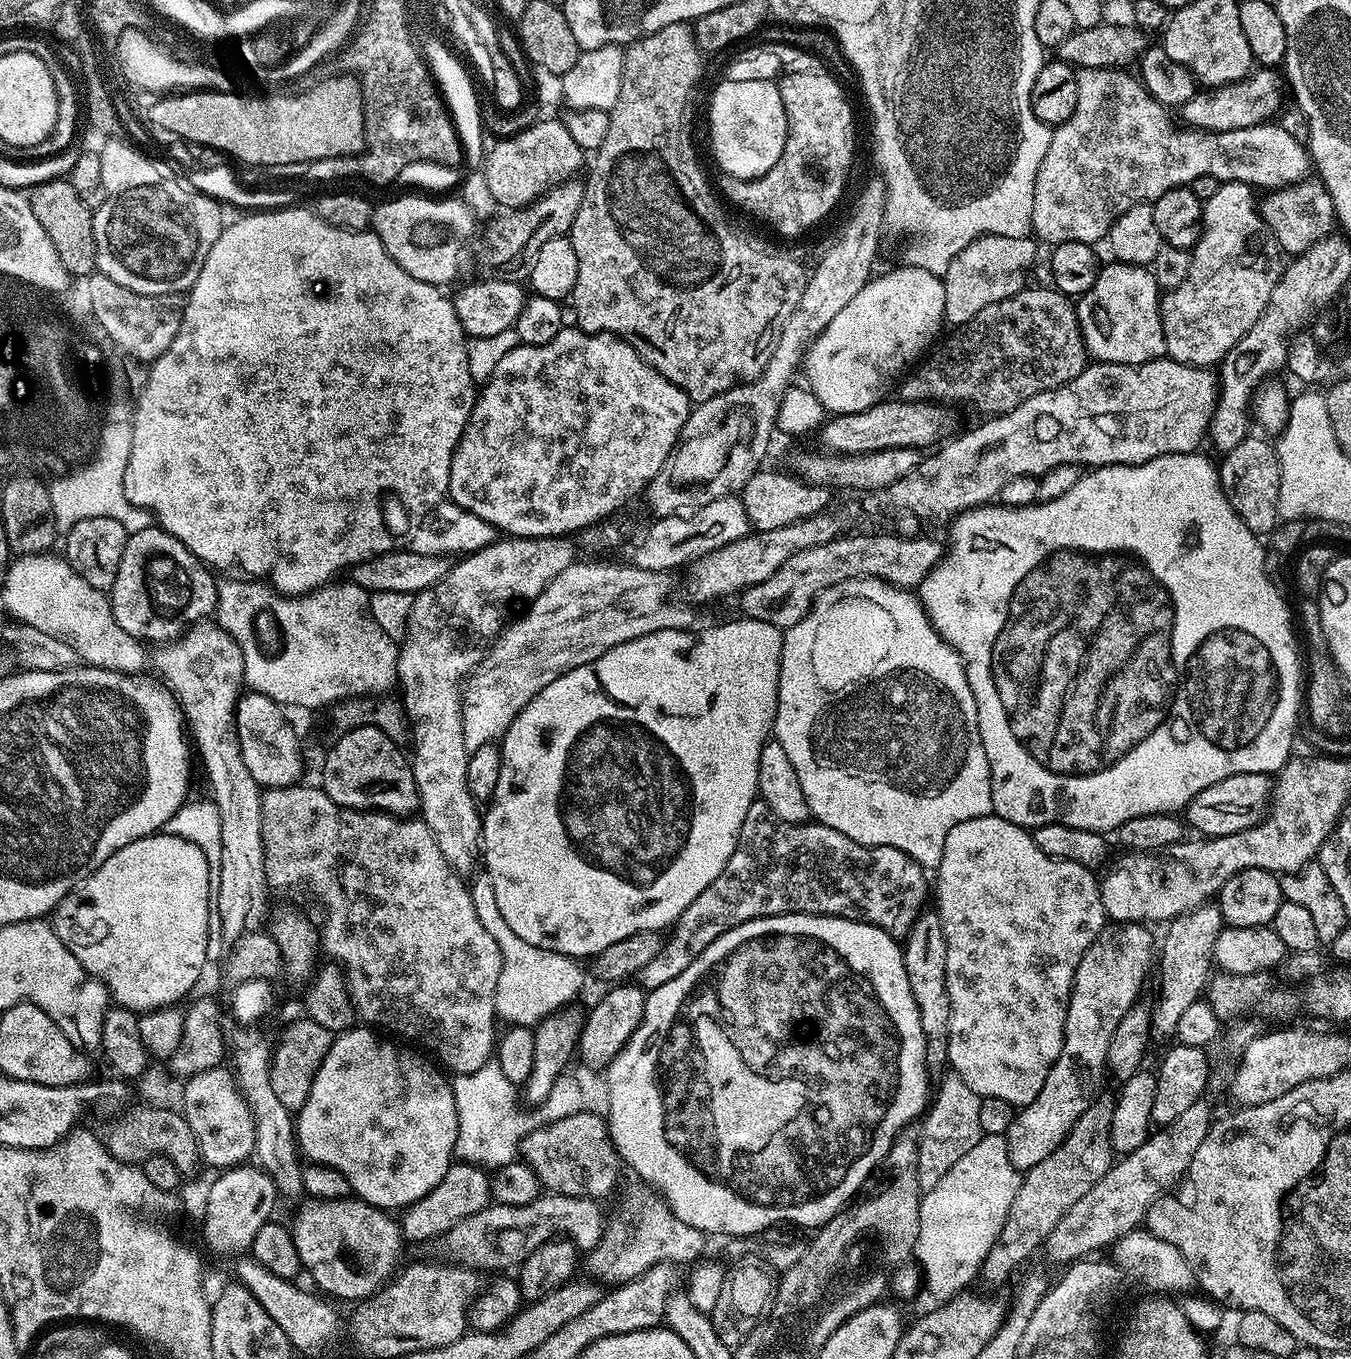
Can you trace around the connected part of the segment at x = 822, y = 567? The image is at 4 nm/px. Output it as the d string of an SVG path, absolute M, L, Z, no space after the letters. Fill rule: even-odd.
M823 543L792 555L766 582L755 584L741 593L741 613L747 619L770 622L781 630L792 628L812 607L818 593L828 588L828 580L834 585L840 582L840 556L828 564L828 552L836 552L836 548L828 548Z

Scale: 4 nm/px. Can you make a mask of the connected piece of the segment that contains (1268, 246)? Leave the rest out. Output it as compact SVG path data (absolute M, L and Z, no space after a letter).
M1230 180L1221 183L1219 190L1210 199L1203 201L1202 227L1198 242L1190 252L1192 264L1190 263L1188 268L1188 279L1181 282L1178 287L1163 293L1160 302L1160 317L1162 318L1162 330L1166 334L1167 355L1180 364L1192 364L1196 368L1219 365L1227 352L1246 335L1247 331L1257 322L1262 312L1266 310L1267 303L1270 301L1271 291L1274 290L1275 284L1279 282L1282 271L1282 261L1280 262L1282 249L1279 242L1274 238L1274 234L1269 230L1266 222L1259 214L1257 197L1254 198L1252 195L1254 195L1254 189L1251 184L1240 184L1236 180Z

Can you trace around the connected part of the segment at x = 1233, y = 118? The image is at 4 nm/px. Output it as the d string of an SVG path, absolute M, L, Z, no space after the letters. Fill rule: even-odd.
M1264 66L1259 70L1253 71L1247 78L1236 80L1232 84L1222 84L1219 86L1209 87L1207 90L1197 91L1195 96L1184 103L1182 106L1182 112L1184 112L1185 120L1190 123L1187 125L1193 126L1198 130L1218 133L1228 132L1231 128L1249 128L1255 124L1262 124L1271 121L1273 117L1275 117L1272 115L1274 115L1276 111L1278 111L1277 113L1281 111L1280 84L1282 88L1281 73L1273 70L1271 67Z

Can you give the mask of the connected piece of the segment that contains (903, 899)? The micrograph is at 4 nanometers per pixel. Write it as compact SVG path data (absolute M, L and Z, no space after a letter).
M758 798L746 810L730 862L671 925L660 953L642 966L638 983L645 990L666 986L697 960L714 938L734 926L786 912L841 916L873 924L897 938L907 937L925 911L924 899L930 896L930 880L924 876L925 868L894 846L870 848L819 822L791 824Z

